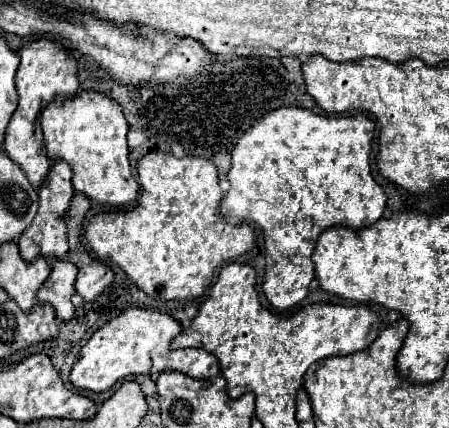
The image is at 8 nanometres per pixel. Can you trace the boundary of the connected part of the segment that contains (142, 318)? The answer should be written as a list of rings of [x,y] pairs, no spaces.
[[[127,309],[107,325],[97,329],[81,349],[77,363],[71,369],[71,383],[79,389],[103,393],[127,375],[153,375],[163,371],[181,371],[195,379],[211,379],[219,375],[217,359],[205,349],[171,349],[171,339],[181,333],[179,321],[159,311]]]

